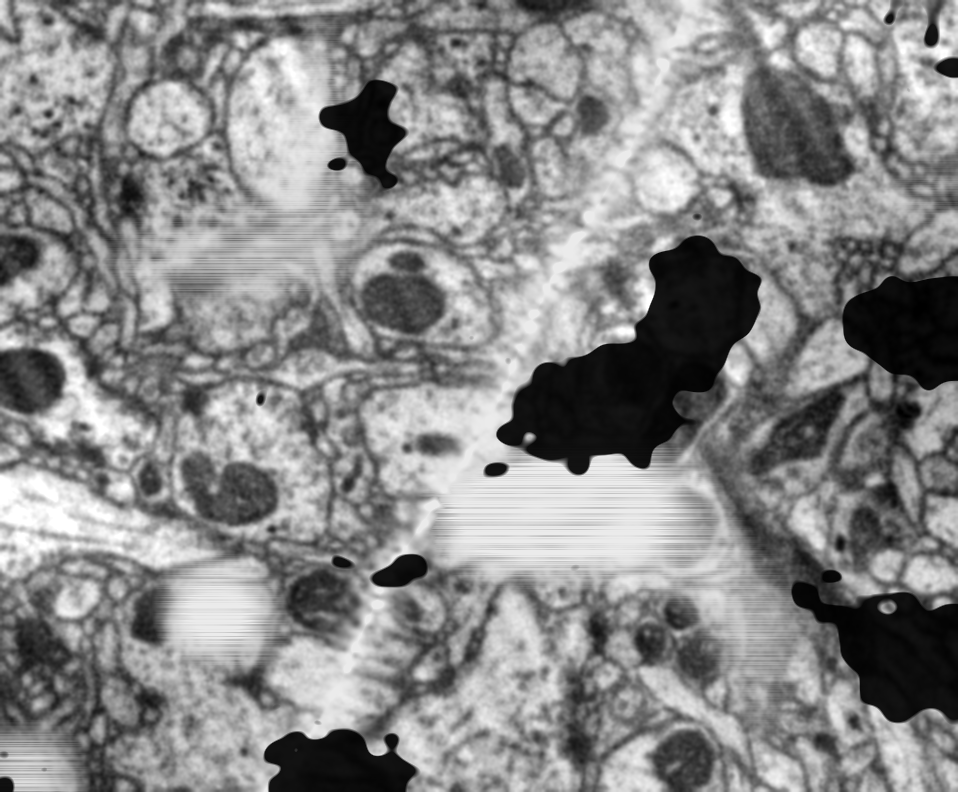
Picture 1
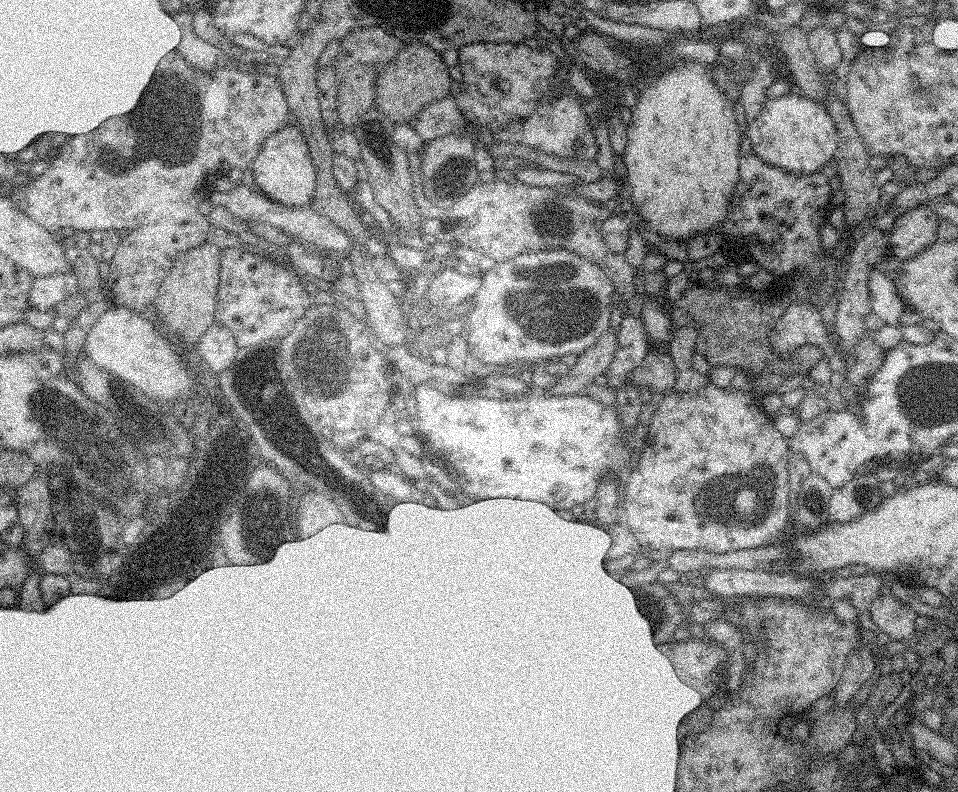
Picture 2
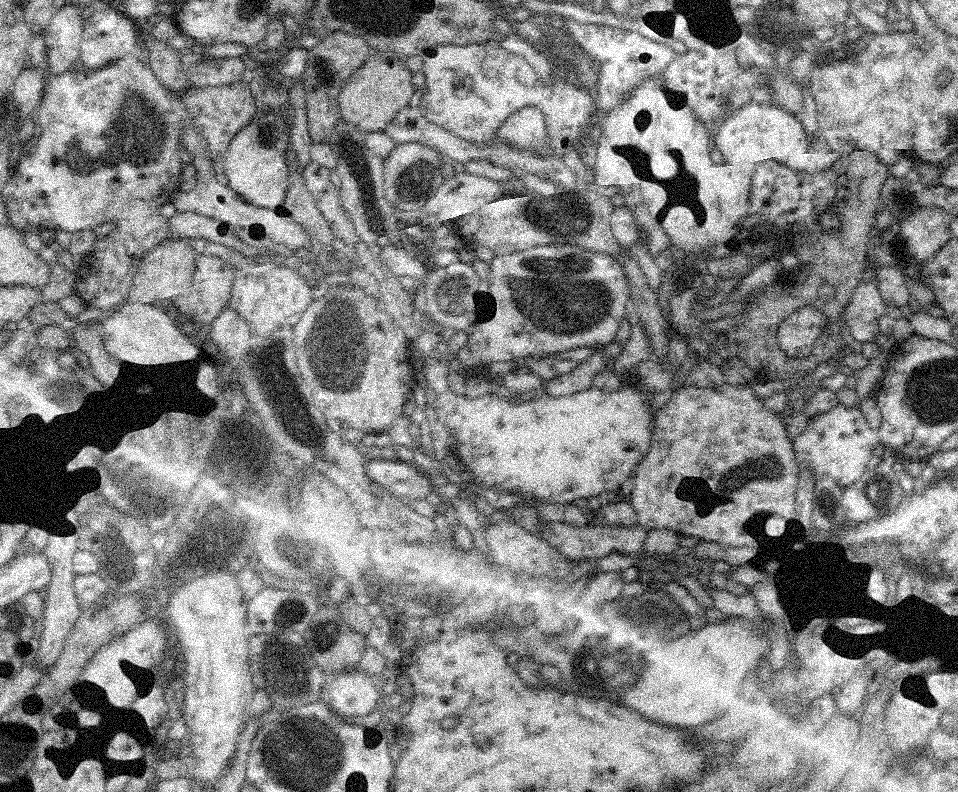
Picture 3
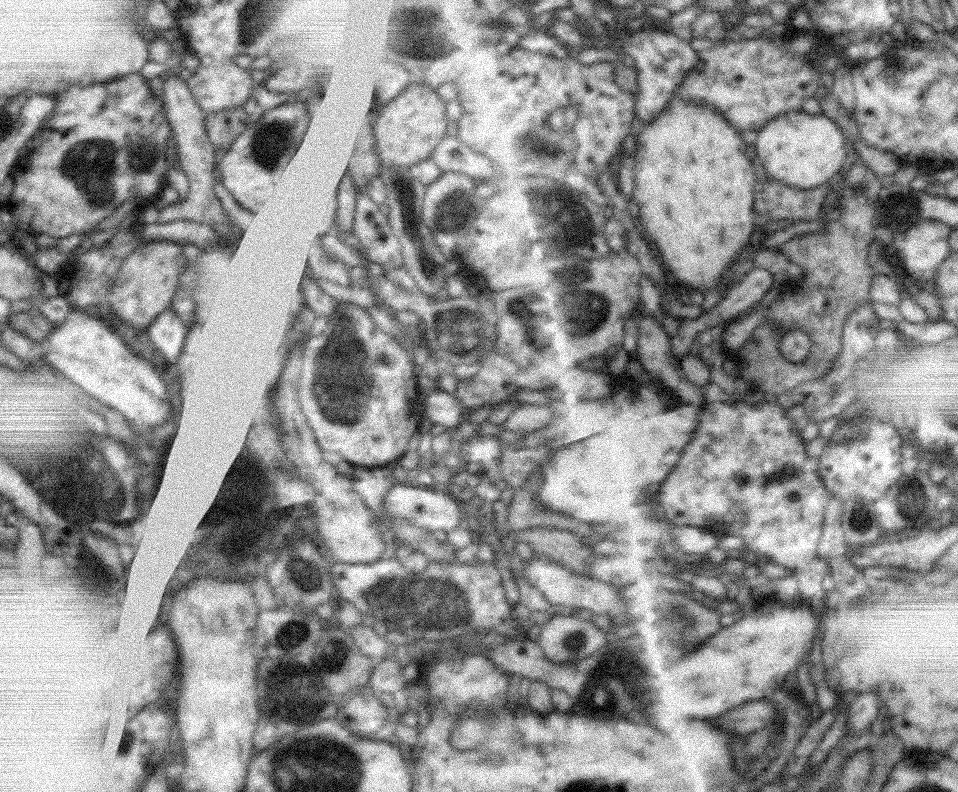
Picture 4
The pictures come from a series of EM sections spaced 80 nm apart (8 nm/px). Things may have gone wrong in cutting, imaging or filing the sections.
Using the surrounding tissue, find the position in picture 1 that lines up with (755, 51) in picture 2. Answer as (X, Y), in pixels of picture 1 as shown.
(208, 40)

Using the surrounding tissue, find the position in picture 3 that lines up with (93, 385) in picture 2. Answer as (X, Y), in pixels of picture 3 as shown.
(105, 377)

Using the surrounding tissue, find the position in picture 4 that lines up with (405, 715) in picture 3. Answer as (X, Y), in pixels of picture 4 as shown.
(418, 733)

